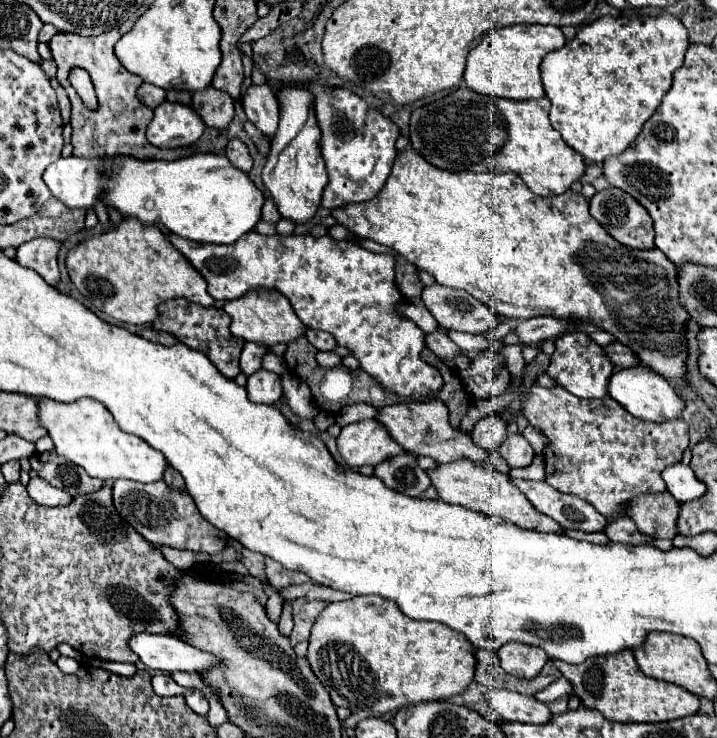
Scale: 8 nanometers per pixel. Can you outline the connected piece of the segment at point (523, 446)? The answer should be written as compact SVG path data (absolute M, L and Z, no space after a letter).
M508 432L504 444L498 448L498 452L506 458L506 462L512 468L528 466L532 462L532 458L534 458L534 450L532 450L532 446L528 444L528 440L522 434L510 434Z

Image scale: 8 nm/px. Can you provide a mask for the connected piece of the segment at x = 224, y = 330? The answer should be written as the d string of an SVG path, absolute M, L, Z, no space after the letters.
M170 300L168 304L160 304L160 320L156 324L150 324L154 330L162 330L172 334L178 342L184 342L186 346L200 350L210 358L210 362L226 376L236 378L240 374L240 352L244 346L244 340L234 338L230 332L230 316L222 308L214 306L200 306L192 304L188 300Z

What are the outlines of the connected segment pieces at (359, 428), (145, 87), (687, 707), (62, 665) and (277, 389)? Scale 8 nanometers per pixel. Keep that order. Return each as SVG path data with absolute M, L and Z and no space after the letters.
M360 420L344 426L336 442L342 458L354 468L360 468L362 464L378 466L404 452L404 448L384 432L384 424L376 420Z
M142 84L138 88L138 98L148 108L156 108L160 102L164 102L164 96L166 96L164 90L158 88L158 86L152 86L152 84Z
M632 650L616 652L612 656L592 656L592 660L584 660L584 664L564 664L562 660L556 660L554 664L574 686L574 694L586 708L594 708L614 722L666 722L696 714L700 708L700 698L696 694L646 676L638 668Z
M63 655L60 656L56 664L65 674L74 674L80 668L80 664L76 660Z
M260 368L258 372L254 372L252 376L248 376L248 384L246 384L248 396L252 402L260 402L260 404L274 404L282 398L282 382L280 376L276 372L264 370Z

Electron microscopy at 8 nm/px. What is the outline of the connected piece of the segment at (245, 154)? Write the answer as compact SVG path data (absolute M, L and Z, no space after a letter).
M239 139L230 141L226 147L226 156L230 162L243 172L249 173L253 167L253 159L248 147Z

